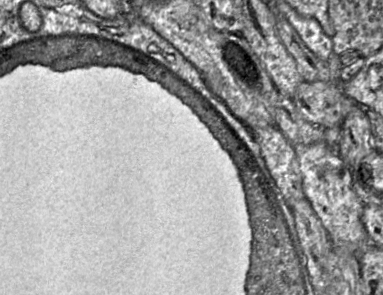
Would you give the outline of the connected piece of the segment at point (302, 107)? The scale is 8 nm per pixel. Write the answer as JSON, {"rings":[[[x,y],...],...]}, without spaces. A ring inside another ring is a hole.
{"rings":[[[339,81],[302,82],[292,101],[306,121],[326,128],[341,127],[346,116],[359,105],[345,95]]]}

